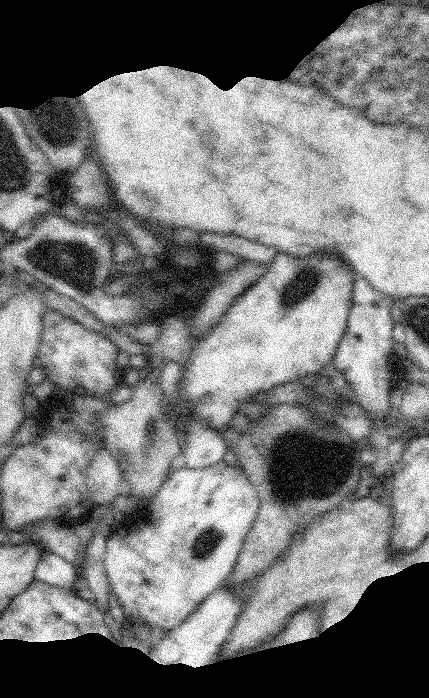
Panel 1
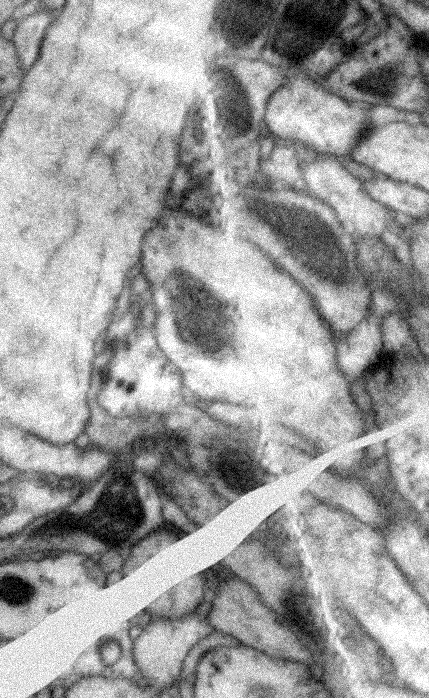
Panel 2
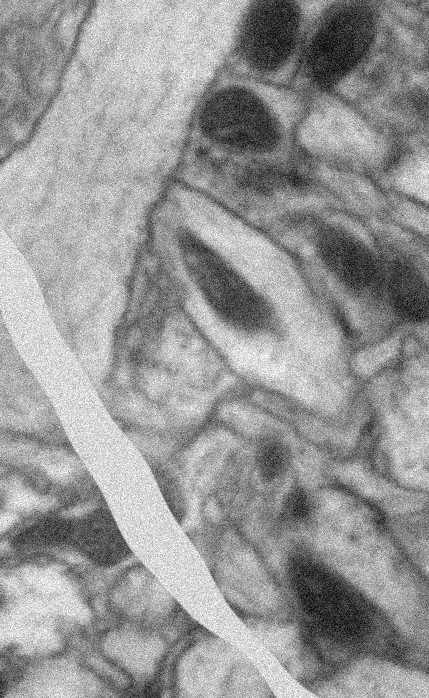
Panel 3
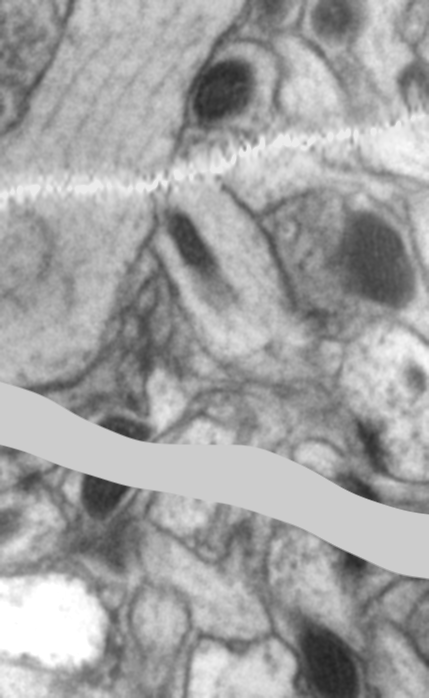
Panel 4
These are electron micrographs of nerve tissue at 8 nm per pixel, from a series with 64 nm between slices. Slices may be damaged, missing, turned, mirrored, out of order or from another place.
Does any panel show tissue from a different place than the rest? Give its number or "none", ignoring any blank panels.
none

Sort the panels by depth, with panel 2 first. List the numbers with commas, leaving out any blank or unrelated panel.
2, 3, 4, 1

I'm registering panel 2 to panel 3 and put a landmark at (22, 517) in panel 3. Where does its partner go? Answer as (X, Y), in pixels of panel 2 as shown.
(35, 516)

